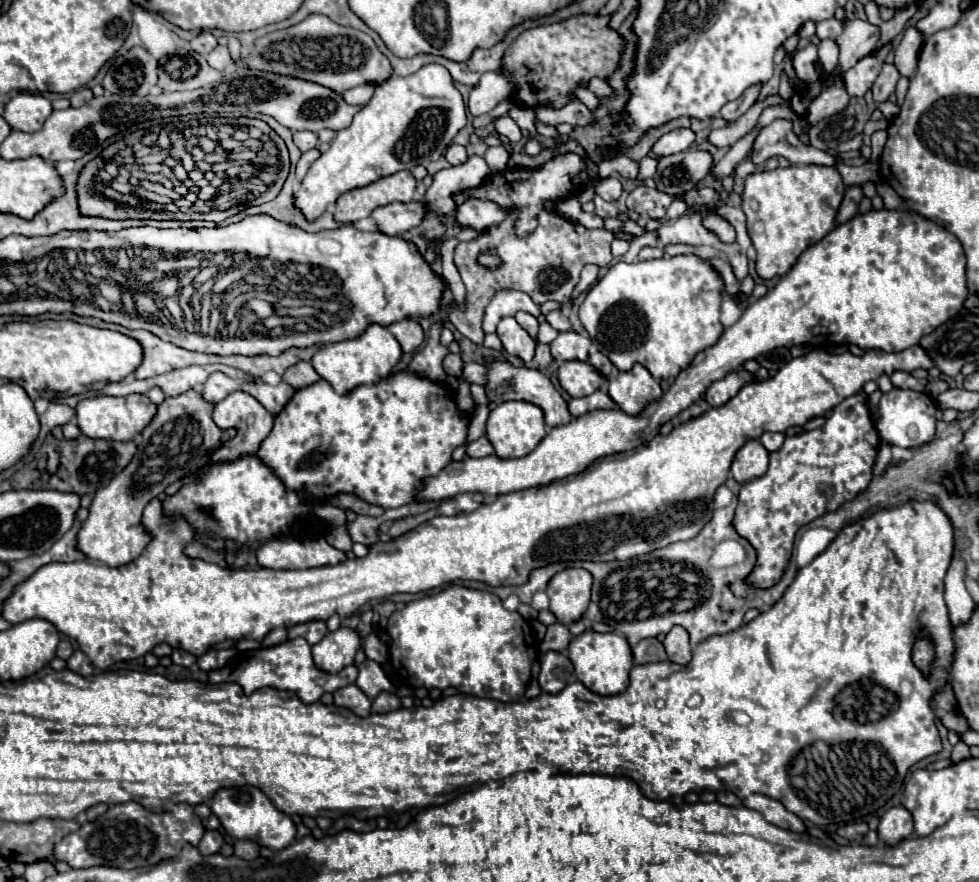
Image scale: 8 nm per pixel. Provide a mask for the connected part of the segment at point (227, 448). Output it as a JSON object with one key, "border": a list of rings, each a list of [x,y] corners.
{"border":[[[236,391],[232,395],[228,395],[224,401],[216,403],[214,407],[214,423],[222,429],[222,431],[228,431],[228,429],[236,429],[236,435],[234,437],[228,437],[222,441],[222,445],[214,451],[214,455],[210,457],[208,465],[210,467],[212,463],[222,463],[222,461],[236,461],[244,455],[254,455],[262,443],[262,439],[268,435],[268,431],[272,429],[272,423],[274,423],[274,415],[270,411],[266,411],[260,401],[256,401],[252,395],[244,393],[244,391]]]}

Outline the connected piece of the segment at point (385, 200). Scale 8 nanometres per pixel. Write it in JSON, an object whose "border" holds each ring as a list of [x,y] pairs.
{"border":[[[398,171],[396,175],[388,175],[378,179],[366,187],[352,189],[336,201],[334,219],[340,223],[354,223],[358,219],[368,217],[376,207],[402,201],[412,201],[416,191],[416,179],[410,171]]]}

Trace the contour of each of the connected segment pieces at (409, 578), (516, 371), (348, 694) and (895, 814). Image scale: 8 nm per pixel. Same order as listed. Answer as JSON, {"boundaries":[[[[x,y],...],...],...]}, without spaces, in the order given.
{"boundaries":[[[[920,345],[900,353],[872,349],[866,351],[864,357],[856,357],[850,351],[842,355],[832,355],[820,349],[810,351],[786,363],[772,379],[746,383],[724,407],[708,409],[704,415],[674,427],[666,437],[656,435],[650,443],[640,445],[628,453],[600,457],[582,473],[570,475],[564,481],[552,481],[550,485],[542,485],[538,489],[532,487],[498,495],[494,503],[482,505],[472,513],[434,517],[412,533],[402,535],[398,551],[384,553],[384,541],[378,541],[370,547],[370,553],[364,559],[346,559],[334,567],[316,567],[304,571],[274,571],[260,567],[256,571],[244,571],[224,569],[216,563],[190,559],[182,553],[186,543],[194,539],[190,523],[182,515],[164,513],[162,501],[152,499],[142,515],[144,527],[152,531],[152,543],[138,559],[120,567],[96,565],[92,561],[44,565],[28,581],[16,587],[8,601],[4,601],[2,617],[10,623],[22,623],[34,617],[48,619],[60,633],[76,641],[78,649],[90,657],[94,667],[108,669],[118,661],[130,661],[150,653],[158,643],[186,649],[198,657],[214,643],[224,639],[248,637],[262,641],[262,637],[276,627],[290,627],[312,619],[326,621],[332,613],[346,617],[366,601],[382,599],[394,593],[430,591],[458,579],[484,581],[494,587],[520,585],[528,581],[530,569],[544,567],[554,561],[632,559],[676,541],[694,539],[702,527],[712,521],[714,495],[718,487],[726,483],[732,459],[746,441],[760,439],[760,435],[766,431],[786,431],[792,425],[802,427],[814,417],[828,415],[838,403],[842,403],[842,399],[860,393],[866,381],[878,379],[880,375],[892,375],[894,371],[912,373],[914,369],[930,367],[934,367],[934,361]]],[[[492,363],[488,365],[488,383],[486,383],[486,395],[492,403],[504,403],[504,401],[526,401],[544,411],[544,421],[546,425],[560,427],[570,421],[570,411],[562,395],[556,391],[556,387],[550,383],[548,375],[536,369],[528,367],[514,367],[512,363]]],[[[348,685],[348,687],[334,691],[334,703],[338,707],[346,707],[346,709],[354,711],[360,717],[370,715],[370,699],[360,691],[358,685]]],[[[892,807],[888,809],[878,825],[878,835],[880,841],[884,843],[898,843],[900,839],[908,839],[914,835],[914,821],[908,809]]]]}

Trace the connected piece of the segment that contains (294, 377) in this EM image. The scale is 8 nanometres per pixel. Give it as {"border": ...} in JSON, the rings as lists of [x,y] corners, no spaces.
{"border":[[[296,363],[284,373],[284,381],[288,385],[292,385],[294,389],[308,387],[308,385],[316,383],[318,379],[320,379],[320,375],[314,371],[314,367],[310,363]]]}

